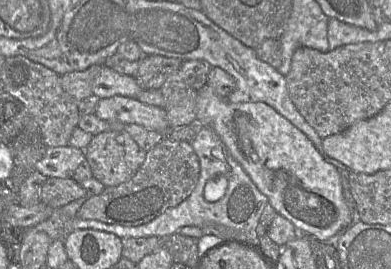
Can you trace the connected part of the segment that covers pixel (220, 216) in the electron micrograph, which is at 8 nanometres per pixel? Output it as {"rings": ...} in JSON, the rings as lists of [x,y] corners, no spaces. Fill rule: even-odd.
{"rings":[[[199,126],[197,133],[190,141],[200,162],[200,174],[192,193],[175,207],[171,207],[157,216],[152,221],[140,226],[122,226],[107,224],[98,220],[84,220],[77,217],[81,206],[88,199],[84,197],[73,201],[59,209],[54,209],[52,215],[45,221],[37,224],[32,229],[45,232],[52,238],[64,240],[66,235],[79,229],[95,229],[112,233],[119,238],[143,238],[159,237],[164,239],[176,232],[194,238],[200,238],[204,234],[216,234],[222,240],[229,238],[246,238],[258,242],[257,226],[261,213],[269,203],[252,181],[247,172],[229,153],[228,149],[214,130],[207,126]],[[209,181],[215,185],[221,185],[222,198],[215,202],[209,202],[204,198],[204,188]]]}

